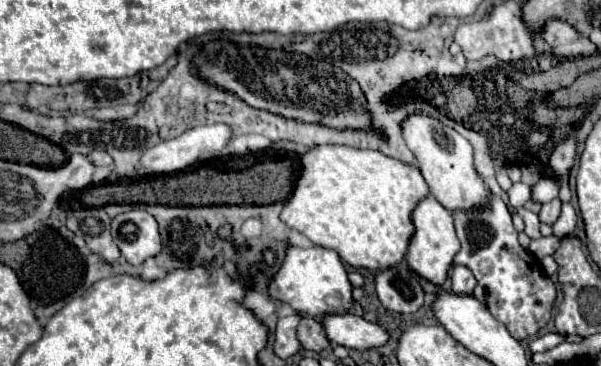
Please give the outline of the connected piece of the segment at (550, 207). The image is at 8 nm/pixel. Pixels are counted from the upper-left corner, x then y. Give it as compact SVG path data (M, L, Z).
M555 198L547 204L543 204L543 208L539 212L539 220L545 222L545 224L553 224L559 218L559 214L561 214L561 200Z

